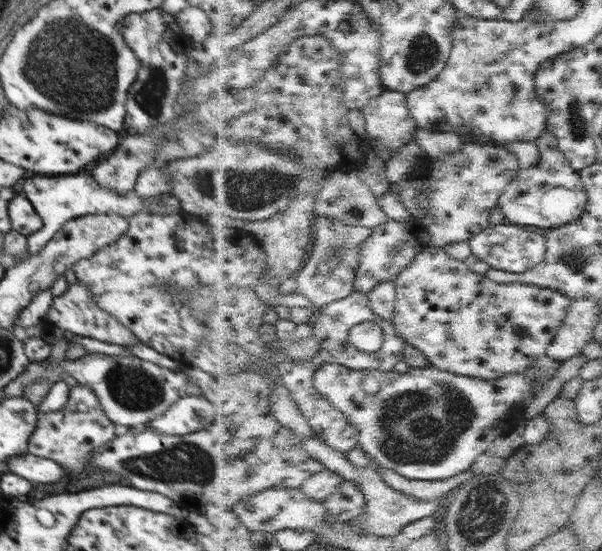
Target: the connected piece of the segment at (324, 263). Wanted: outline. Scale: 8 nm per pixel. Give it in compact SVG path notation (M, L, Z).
M318 216L315 224L317 240L313 245L313 254L305 264L305 268L297 278L298 293L307 298L311 306L323 308L342 298L351 297L357 290L355 279L359 273L358 266L362 265L361 253L373 237L373 228L367 226L351 226L337 218Z

